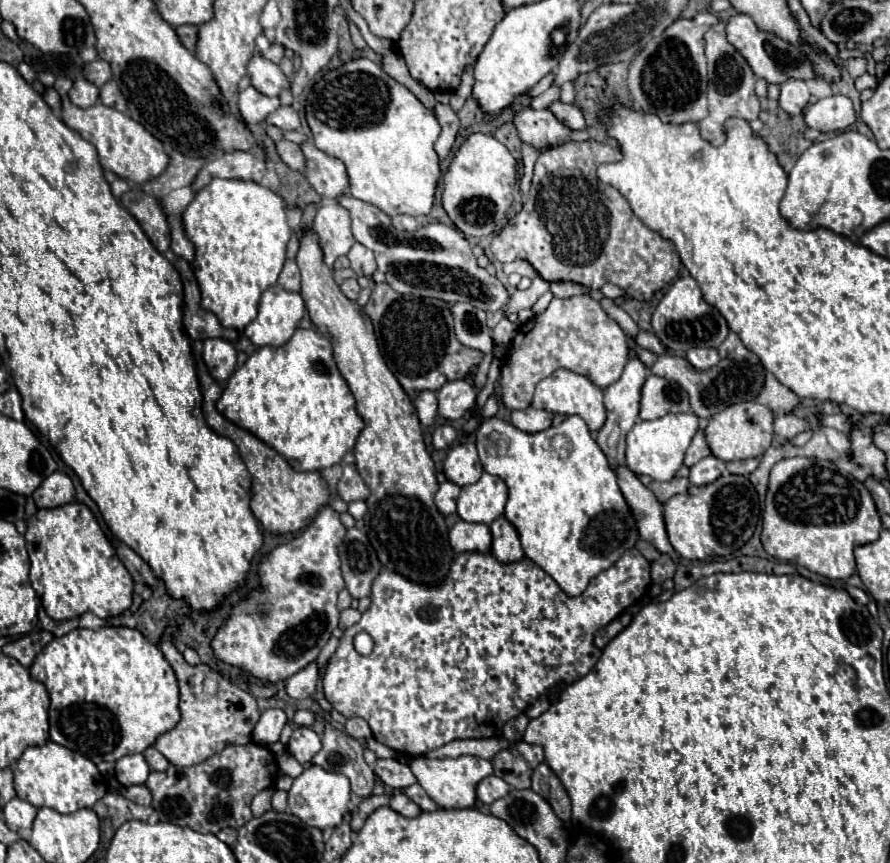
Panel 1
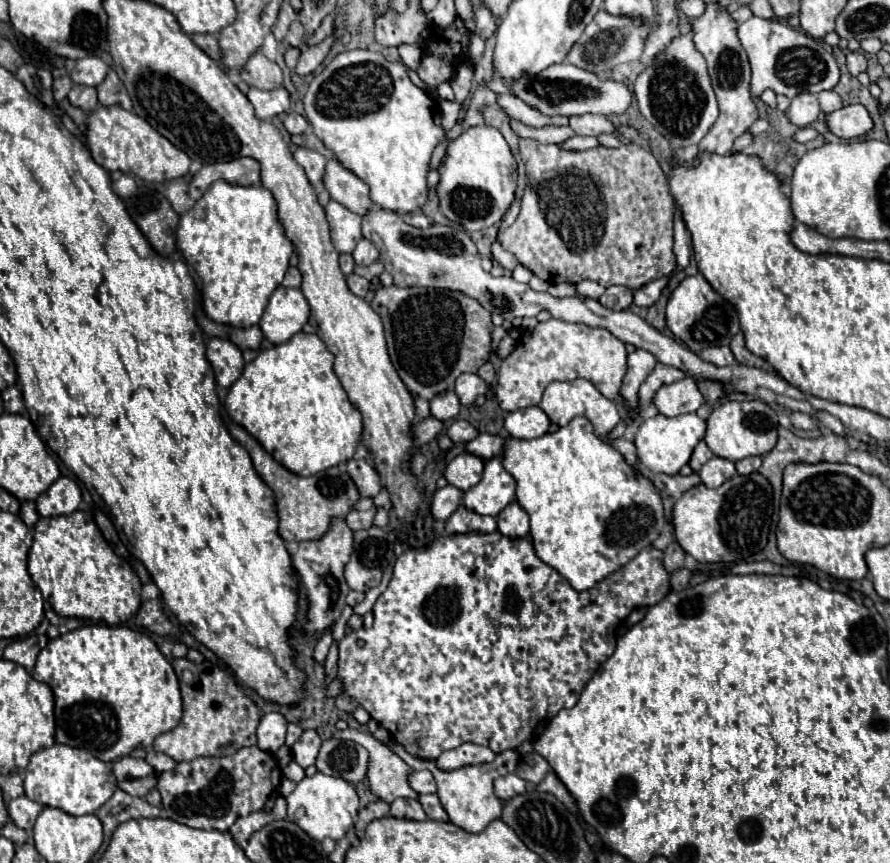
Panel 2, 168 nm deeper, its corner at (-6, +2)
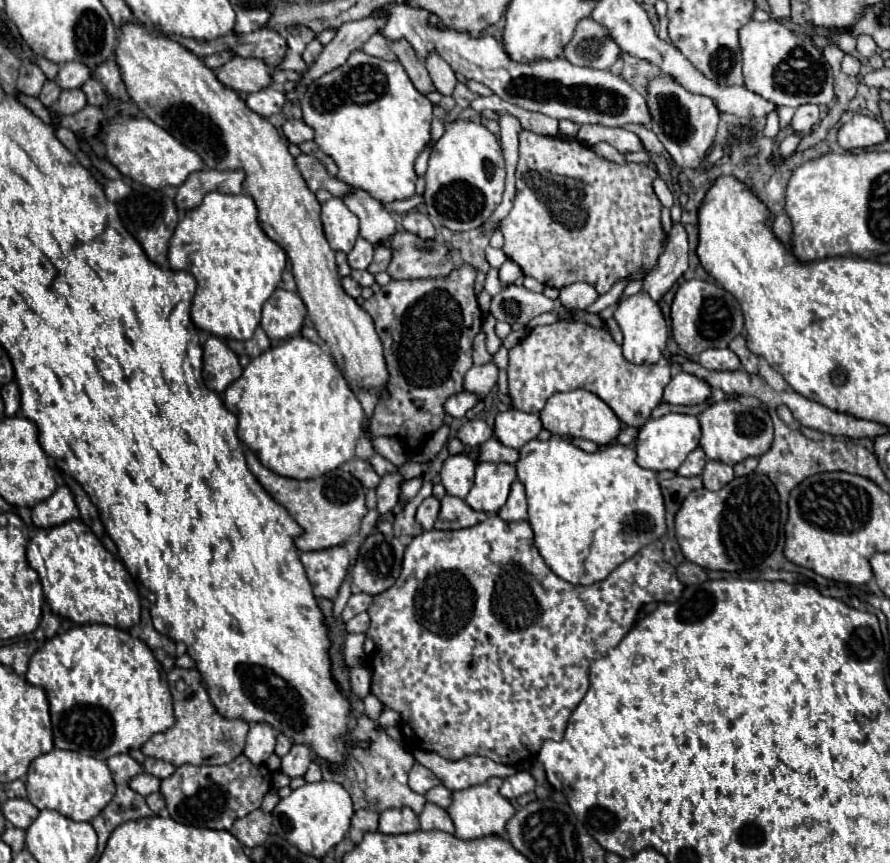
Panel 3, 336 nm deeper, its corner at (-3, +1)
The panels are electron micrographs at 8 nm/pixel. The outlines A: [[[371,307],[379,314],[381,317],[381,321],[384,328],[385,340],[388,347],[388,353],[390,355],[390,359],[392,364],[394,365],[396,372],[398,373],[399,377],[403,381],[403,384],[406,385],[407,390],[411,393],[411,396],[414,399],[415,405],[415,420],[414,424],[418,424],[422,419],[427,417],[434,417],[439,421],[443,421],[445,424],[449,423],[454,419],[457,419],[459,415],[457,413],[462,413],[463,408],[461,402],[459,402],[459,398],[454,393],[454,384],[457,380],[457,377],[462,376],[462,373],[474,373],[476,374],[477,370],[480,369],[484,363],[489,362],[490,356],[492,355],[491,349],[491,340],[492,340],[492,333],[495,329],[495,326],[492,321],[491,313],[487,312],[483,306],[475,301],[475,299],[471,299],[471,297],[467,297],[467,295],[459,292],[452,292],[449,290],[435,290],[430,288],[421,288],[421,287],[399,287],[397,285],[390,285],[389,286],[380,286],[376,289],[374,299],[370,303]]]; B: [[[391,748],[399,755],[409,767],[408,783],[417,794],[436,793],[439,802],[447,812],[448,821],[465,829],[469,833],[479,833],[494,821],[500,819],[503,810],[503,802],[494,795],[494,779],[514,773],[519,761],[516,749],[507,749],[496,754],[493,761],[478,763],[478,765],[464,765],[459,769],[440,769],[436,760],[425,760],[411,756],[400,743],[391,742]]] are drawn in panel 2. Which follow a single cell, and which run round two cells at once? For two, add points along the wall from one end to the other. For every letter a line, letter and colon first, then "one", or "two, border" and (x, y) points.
A: two, border (453, 390), (443, 390), (429, 402), (430, 415)
B: two, border (412, 770), (425, 769), (428, 771), (434, 779), (436, 792)

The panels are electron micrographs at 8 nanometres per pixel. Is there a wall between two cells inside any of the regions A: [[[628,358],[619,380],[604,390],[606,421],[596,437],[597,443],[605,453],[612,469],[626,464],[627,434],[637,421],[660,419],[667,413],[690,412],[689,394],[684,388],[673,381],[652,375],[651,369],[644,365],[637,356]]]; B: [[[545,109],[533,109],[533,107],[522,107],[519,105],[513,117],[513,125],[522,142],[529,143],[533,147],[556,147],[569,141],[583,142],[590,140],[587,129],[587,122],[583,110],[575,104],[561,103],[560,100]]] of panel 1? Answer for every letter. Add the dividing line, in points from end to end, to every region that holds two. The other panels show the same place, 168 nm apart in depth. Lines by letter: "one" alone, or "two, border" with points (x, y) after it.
A: two, border (651, 373), (644, 380), (640, 389), (638, 413), (640, 419)
B: two, border (548, 109), (571, 130), (585, 130)

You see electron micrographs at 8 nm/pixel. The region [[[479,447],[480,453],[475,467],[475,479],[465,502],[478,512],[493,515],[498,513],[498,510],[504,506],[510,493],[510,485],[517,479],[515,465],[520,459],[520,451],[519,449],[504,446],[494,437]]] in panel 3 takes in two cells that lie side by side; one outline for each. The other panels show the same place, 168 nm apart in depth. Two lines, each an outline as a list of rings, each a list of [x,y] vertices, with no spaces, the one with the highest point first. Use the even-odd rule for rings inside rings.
[[[494,437],[479,447],[480,453],[477,461],[516,465],[520,459],[519,449],[508,448],[508,446],[504,446],[504,444],[501,444],[501,442]]]
[[[477,461],[475,479],[470,493],[466,496],[465,502],[478,512],[484,512],[487,515],[496,514],[498,510],[504,506],[510,493],[510,485],[512,485],[516,479],[517,470],[515,465]]]

